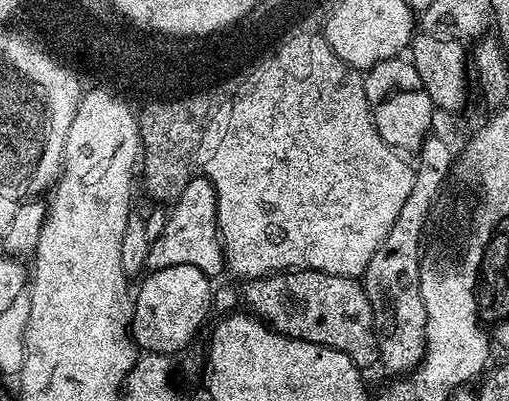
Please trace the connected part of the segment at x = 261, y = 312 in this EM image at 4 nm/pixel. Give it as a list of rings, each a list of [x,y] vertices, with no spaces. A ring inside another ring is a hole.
[[[302,268],[300,270],[286,270],[283,272],[275,272],[268,276],[263,276],[259,280],[248,281],[243,288],[243,300],[247,305],[248,311],[252,315],[256,316],[259,320],[264,320],[270,328],[274,328],[276,332],[282,332],[285,336],[290,336],[296,340],[302,340],[303,342],[315,342],[319,346],[327,346],[328,348],[334,348],[339,350],[343,354],[347,354],[351,358],[351,362],[356,364],[358,368],[362,370],[368,370],[372,364],[376,365],[379,360],[379,346],[377,345],[377,335],[373,329],[373,311],[371,310],[371,302],[369,296],[365,292],[365,285],[360,279],[351,276],[336,276],[335,274],[327,274],[326,272],[316,272],[310,268]]]

